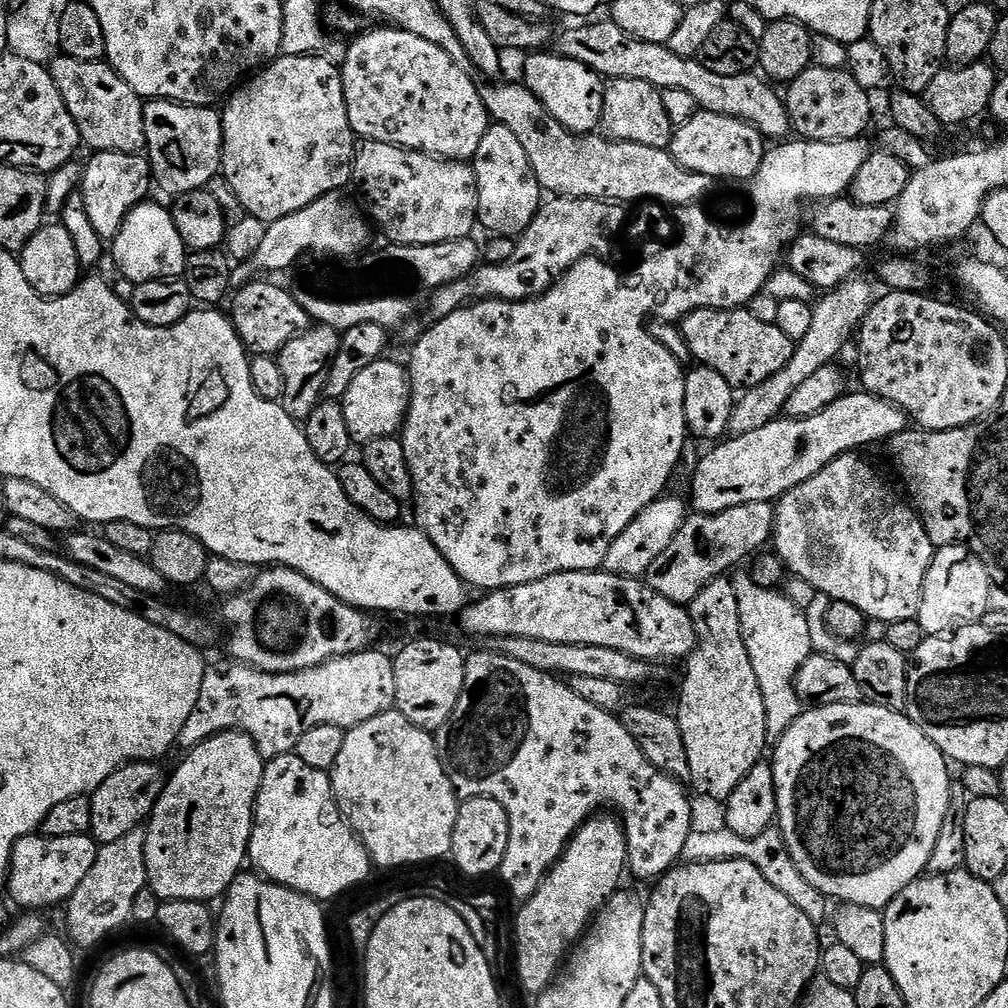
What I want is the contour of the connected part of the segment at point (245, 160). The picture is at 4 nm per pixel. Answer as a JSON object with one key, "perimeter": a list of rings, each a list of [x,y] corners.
{"perimeter":[[[277,56],[271,64],[259,69],[227,97],[222,108],[222,119],[222,176],[228,179],[237,202],[244,207],[243,211],[264,221],[265,225],[272,224],[278,218],[286,218],[310,206],[310,202],[331,192],[340,192],[352,184],[352,162],[356,158],[358,137],[346,114],[341,69],[326,58]]]}

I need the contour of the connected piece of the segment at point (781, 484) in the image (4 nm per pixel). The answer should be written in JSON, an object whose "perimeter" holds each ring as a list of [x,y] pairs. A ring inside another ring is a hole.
{"perimeter":[[[863,390],[849,391],[838,398],[838,402],[826,406],[826,410],[801,420],[777,418],[766,426],[758,426],[758,430],[739,433],[732,438],[736,440],[725,439],[701,455],[690,483],[692,504],[696,507],[693,509],[712,516],[734,506],[779,501],[784,493],[818,474],[836,457],[845,452],[864,450],[860,448],[876,444],[879,440],[891,441],[909,424],[907,412],[889,400],[871,396]]]}

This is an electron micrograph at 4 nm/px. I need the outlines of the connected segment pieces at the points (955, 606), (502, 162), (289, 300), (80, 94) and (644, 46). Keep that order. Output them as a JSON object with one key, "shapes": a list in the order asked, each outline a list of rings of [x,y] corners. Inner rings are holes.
{"shapes":[[[[963,543],[935,549],[932,564],[924,579],[918,617],[925,637],[942,636],[966,624],[983,621],[990,611],[994,585],[988,577],[982,558],[978,558]]],[[[493,123],[482,142],[478,142],[470,167],[476,173],[479,227],[489,228],[489,233],[497,236],[519,237],[542,205],[542,189],[530,166],[530,158],[526,158],[526,150],[522,150],[522,142],[506,126]]],[[[256,280],[245,288],[238,288],[230,300],[230,319],[245,349],[252,356],[276,356],[286,346],[286,342],[309,330],[308,311],[297,302],[291,291],[288,293],[286,289],[276,284],[267,284],[264,280]]],[[[61,54],[52,61],[50,71],[85,145],[89,144],[96,152],[140,152],[145,147],[144,104],[141,97],[107,63],[99,60],[79,60]]],[[[592,22],[581,23],[584,24],[581,28],[572,28],[569,32],[561,34],[559,55],[570,58],[574,62],[582,62],[582,66],[594,70],[601,78],[641,80],[650,82],[655,88],[661,90],[665,88],[686,90],[686,94],[691,94],[694,102],[703,111],[744,120],[747,124],[754,125],[761,136],[769,141],[780,142],[789,135],[787,103],[782,99],[781,93],[779,96],[772,89],[775,87],[767,79],[752,72],[737,76],[714,74],[714,70],[706,70],[706,66],[702,66],[699,59],[679,57],[666,44],[632,40],[630,34],[626,34],[626,30],[622,30],[611,22],[588,23]]]]}

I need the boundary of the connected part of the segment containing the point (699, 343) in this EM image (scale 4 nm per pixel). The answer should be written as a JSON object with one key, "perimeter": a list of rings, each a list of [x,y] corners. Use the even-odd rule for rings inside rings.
{"perimeter":[[[698,308],[683,317],[679,325],[692,356],[705,368],[712,368],[734,390],[747,390],[766,382],[786,362],[790,362],[794,343],[776,323],[759,320],[752,310]],[[684,324],[684,325],[683,325]]]}

